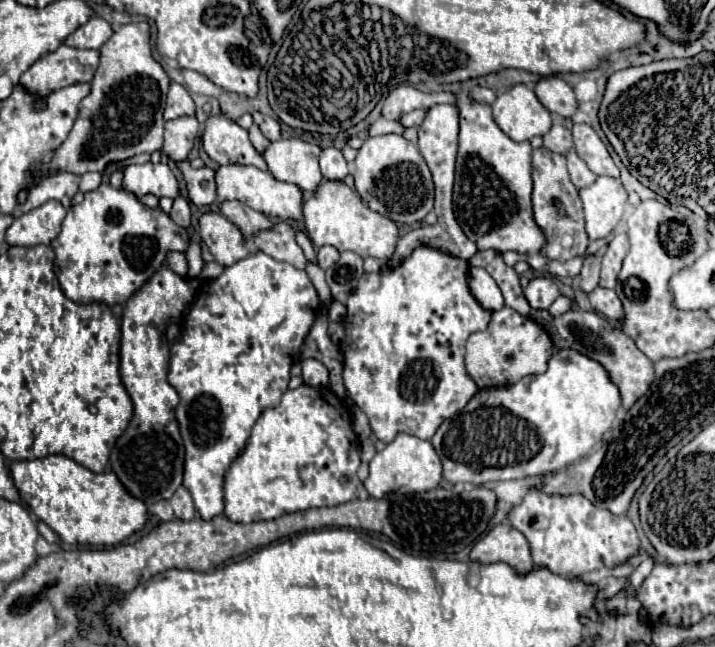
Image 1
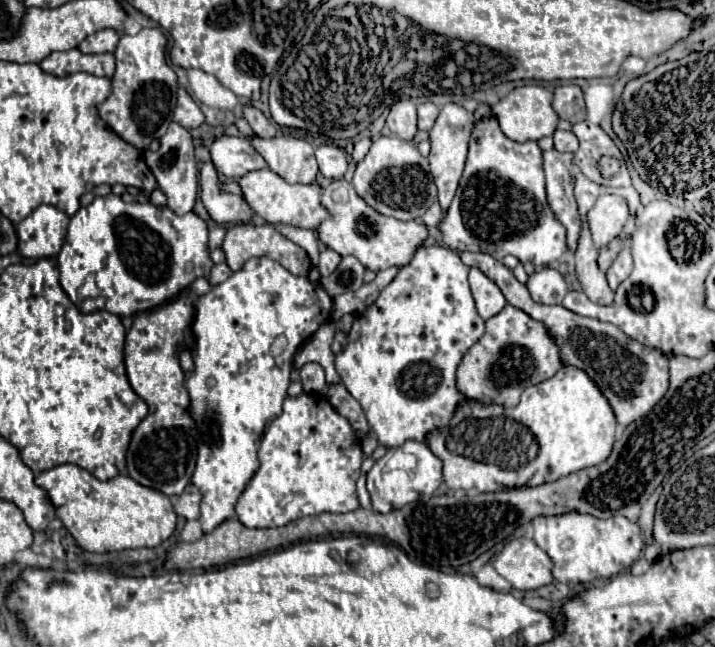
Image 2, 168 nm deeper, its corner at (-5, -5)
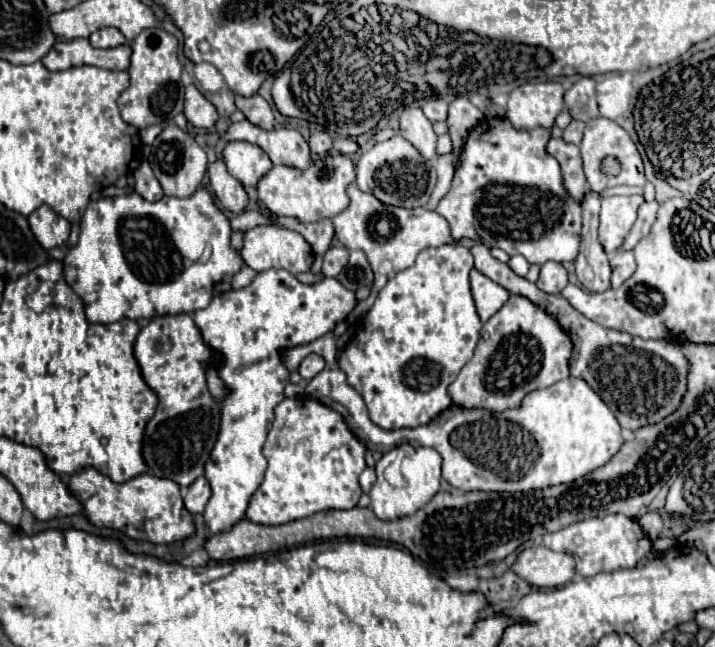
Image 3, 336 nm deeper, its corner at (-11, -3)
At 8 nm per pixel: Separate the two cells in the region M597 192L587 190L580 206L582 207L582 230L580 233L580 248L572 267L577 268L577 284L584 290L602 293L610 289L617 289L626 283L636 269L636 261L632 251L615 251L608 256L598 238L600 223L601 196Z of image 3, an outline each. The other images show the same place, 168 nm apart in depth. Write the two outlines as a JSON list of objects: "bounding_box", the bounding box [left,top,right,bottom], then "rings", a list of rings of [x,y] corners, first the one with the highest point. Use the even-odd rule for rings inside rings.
[{"bounding_box":[572,190,612,293],"rings":[[[587,190],[580,206],[582,207],[582,230],[580,248],[572,267],[577,268],[577,284],[584,290],[602,293],[612,289],[612,268],[610,257],[598,238],[600,223],[601,196]]]},{"bounding_box":[609,251,636,289],"rings":[[[615,251],[609,257],[612,268],[611,286],[612,289],[617,289],[634,274],[636,261],[632,251]]]}]

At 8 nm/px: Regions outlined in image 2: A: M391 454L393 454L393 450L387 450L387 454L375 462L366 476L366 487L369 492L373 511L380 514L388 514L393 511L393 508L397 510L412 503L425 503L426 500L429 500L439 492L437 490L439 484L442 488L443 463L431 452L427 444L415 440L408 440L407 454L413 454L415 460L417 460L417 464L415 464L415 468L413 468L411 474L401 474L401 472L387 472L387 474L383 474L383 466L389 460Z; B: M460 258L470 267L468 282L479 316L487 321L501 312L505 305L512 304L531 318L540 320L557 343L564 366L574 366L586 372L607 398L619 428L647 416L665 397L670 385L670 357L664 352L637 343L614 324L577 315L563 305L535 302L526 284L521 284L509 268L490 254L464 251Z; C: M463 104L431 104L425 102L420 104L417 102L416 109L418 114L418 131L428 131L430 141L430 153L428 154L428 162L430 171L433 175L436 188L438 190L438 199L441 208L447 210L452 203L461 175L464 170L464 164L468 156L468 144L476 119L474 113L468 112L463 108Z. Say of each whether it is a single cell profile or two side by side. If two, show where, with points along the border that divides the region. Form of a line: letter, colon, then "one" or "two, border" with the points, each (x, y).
A: one
B: two, border (470, 267), (478, 267), (496, 285), (508, 303)
C: two, border (440, 106), (436, 119), (430, 131)

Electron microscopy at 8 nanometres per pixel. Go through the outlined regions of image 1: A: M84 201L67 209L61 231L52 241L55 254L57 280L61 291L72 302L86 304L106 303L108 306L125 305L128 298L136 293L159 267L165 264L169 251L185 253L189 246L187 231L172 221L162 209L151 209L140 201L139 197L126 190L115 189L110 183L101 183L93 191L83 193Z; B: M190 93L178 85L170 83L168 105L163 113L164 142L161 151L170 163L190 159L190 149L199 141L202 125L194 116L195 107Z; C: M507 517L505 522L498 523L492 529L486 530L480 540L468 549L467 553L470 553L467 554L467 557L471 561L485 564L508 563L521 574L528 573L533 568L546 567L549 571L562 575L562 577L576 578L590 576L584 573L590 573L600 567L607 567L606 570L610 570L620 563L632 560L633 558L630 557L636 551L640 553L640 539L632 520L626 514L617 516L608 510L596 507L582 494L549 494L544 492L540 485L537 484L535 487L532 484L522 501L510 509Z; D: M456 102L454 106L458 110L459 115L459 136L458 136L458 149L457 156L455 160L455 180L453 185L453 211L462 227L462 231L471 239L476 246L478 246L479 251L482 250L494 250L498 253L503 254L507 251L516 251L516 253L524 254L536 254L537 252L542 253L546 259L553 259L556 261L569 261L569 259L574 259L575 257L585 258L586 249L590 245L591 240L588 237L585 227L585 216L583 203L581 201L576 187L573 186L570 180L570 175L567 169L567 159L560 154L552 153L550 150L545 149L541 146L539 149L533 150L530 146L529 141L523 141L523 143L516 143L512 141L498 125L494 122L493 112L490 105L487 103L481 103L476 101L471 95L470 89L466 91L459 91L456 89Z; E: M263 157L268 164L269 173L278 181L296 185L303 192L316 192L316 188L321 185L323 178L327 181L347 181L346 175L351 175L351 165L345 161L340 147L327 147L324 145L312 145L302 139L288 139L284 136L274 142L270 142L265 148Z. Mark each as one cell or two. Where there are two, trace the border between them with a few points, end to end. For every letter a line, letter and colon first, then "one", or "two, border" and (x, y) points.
A: one
B: two, border (193, 116), (183, 115), (165, 122)
C: two, border (506, 521), (525, 538), (535, 567)
D: two, border (533, 150), (530, 159), (532, 217), (535, 224), (543, 232), (545, 239), (539, 251)
E: two, border (323, 147), (319, 156), (319, 169), (323, 177)

